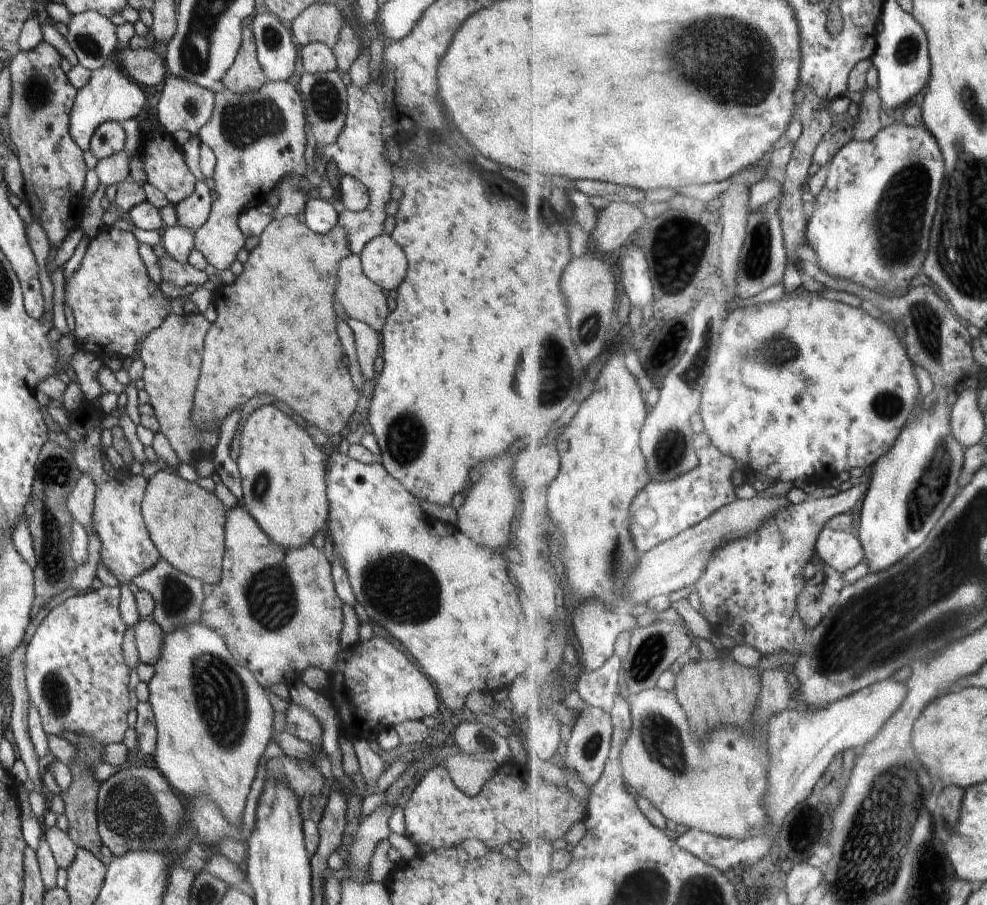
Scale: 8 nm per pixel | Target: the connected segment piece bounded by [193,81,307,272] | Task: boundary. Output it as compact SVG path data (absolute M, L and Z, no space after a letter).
M267 81L259 90L249 91L245 94L235 93L229 90L228 87L224 85L224 88L218 93L214 93L215 104L213 107L213 112L210 121L200 128L197 136L201 139L203 145L208 146L212 152L214 152L214 157L216 160L215 172L214 172L214 186L216 187L216 192L218 193L218 200L212 206L212 212L208 216L206 222L202 224L195 231L195 242L194 249L197 249L203 256L207 263L210 263L218 271L224 271L231 268L231 265L237 260L238 251L245 246L244 236L239 230L237 219L242 211L252 209L258 205L262 205L267 202L267 198L271 191L273 191L279 184L282 178L290 175L291 173L298 174L300 177L304 175L305 172L305 158L304 152L307 146L306 132L305 132L305 111L303 106L303 101L301 100L299 92L295 89L290 82L287 81Z

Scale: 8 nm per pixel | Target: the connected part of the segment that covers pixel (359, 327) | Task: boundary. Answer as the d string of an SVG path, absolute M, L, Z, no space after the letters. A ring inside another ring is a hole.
M353 319L345 320L346 324L352 329L354 338L356 339L356 359L358 366L362 371L364 381L370 381L376 378L374 372L374 361L378 357L378 345L380 344L380 336L368 324Z

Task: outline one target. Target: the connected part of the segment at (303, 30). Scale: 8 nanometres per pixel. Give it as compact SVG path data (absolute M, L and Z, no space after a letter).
M314 2L299 15L289 28L300 46L321 43L330 49L336 45L339 33L347 24L335 3Z

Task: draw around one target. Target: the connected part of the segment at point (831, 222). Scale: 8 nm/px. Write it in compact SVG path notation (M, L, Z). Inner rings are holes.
M894 123L868 142L853 138L832 160L827 186L817 196L816 212L809 216L808 244L816 250L820 266L832 276L844 276L872 290L878 286L884 286L884 292L912 288L912 281L920 276L928 258L945 178L944 152L926 123L922 126Z

